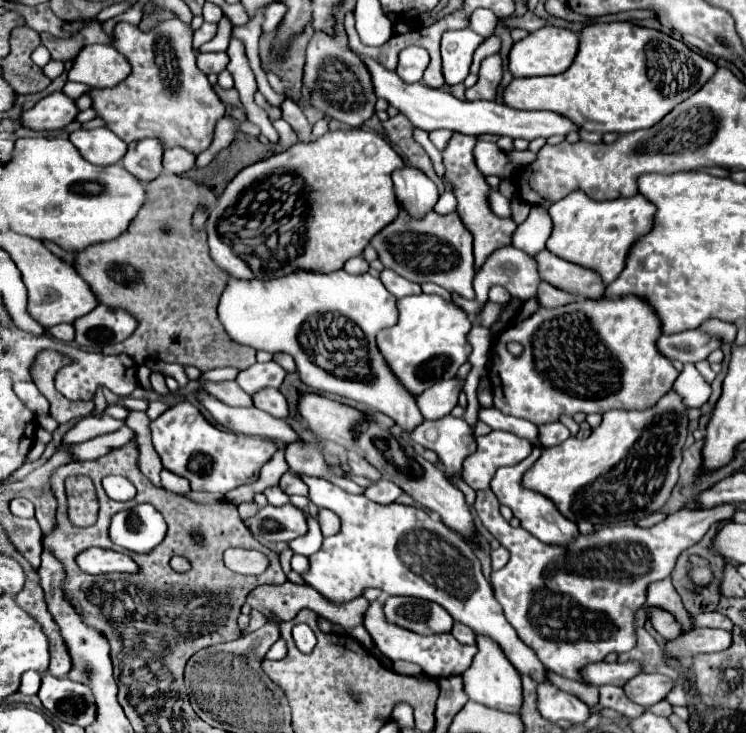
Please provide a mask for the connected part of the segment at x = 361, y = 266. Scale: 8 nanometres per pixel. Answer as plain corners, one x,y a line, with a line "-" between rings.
360,255
349,259
343,268
349,274
363,274
368,272
369,263

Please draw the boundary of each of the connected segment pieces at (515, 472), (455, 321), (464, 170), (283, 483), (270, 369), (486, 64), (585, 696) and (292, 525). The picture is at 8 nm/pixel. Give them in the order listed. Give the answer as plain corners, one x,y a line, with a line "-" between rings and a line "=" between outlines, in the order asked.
533,449
533,453
527,459
523,459
519,465
497,469
497,473
495,473
495,477
490,483
490,488
497,495
499,503
507,505
513,511
513,515
521,521
523,529
527,529
531,535
535,535
539,541
543,541
547,545
565,545
567,541
573,541
575,535
579,533
577,523
567,519
567,517
563,517
549,497
535,497
535,491
523,487
523,483
521,483
525,471
539,459
539,455
541,455
541,451
=
411,295
397,301
399,305
399,323
391,329
383,329
377,335
377,345
391,363
393,373
403,381
413,395
423,393
431,385
443,379
453,379
463,363
467,363
471,345
467,333
473,323
469,315
451,301
445,301
439,295
=
453,133
453,137
449,139
447,147
443,149
443,163
445,163
445,179
453,183
455,187
455,197
459,201
457,205
457,213
463,221
463,225
473,233
475,237
475,271
481,269
481,265
487,261
487,257
505,247
511,245
513,241
513,233
517,229
513,219
501,219
497,217
491,209
489,209
489,193
491,187
485,181
485,175
477,169
475,165
475,157
473,157
473,147
477,143
477,137
471,135
463,135
463,133
=
287,471
287,473
281,477
279,487
281,487
287,495
307,495
307,485
305,485
297,475
293,475
291,471
=
275,361
255,363
253,367
249,367
237,375
237,383
245,393
253,395
253,393
257,393
257,389
265,389
265,387
277,389
283,383
285,375
287,375
287,371
=
497,53
485,58
481,62
478,75
477,85
467,89
465,99
467,101
475,101
475,99
495,101
495,97
497,97
496,89
502,79
502,59
500,55
=
549,673
547,679
549,679
549,683
553,683
555,687
559,687
559,689
563,689
563,691
579,697
579,699
585,701
589,707
591,707
591,705
597,705
597,701
599,701
599,689
597,689
597,687
587,687
587,685
583,685
583,683
569,681
569,679
563,679
563,677
553,675
553,673
=
291,503
285,507
263,507
255,517
247,519
245,525
257,537
261,535
267,541
293,541
307,533
307,515
293,507

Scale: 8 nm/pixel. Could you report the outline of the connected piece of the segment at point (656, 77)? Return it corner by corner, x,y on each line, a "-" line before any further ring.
627,21
587,25
579,37
579,53
565,73
513,79
505,89
505,103
513,109
553,111
573,121
579,129
595,133
631,133
659,123
717,71
715,63
691,51
683,41

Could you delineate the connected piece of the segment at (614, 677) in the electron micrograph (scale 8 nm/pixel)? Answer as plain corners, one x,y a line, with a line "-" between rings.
627,661
627,663
595,663
581,671
581,677
589,681
591,685
617,685
623,687
627,681
637,677
643,671
643,665
639,661

